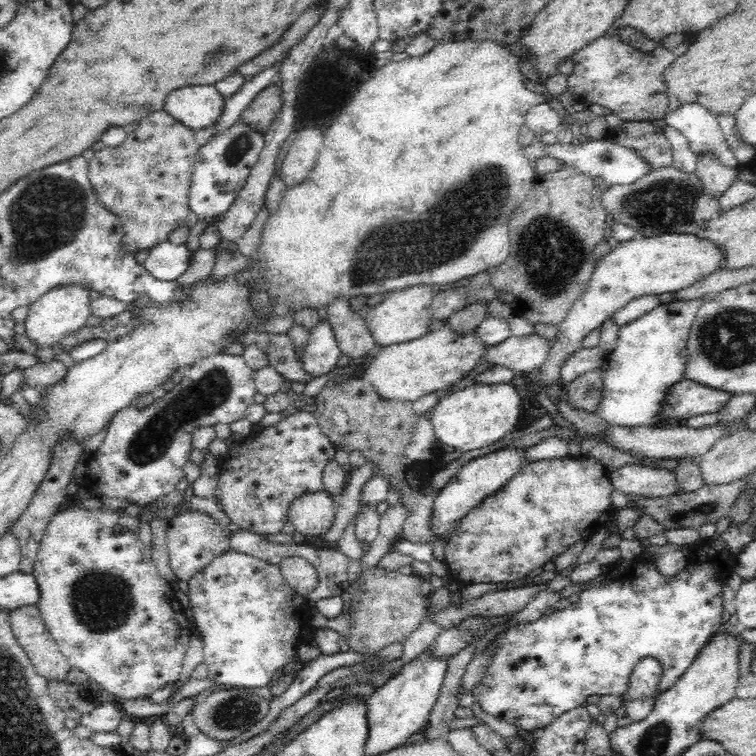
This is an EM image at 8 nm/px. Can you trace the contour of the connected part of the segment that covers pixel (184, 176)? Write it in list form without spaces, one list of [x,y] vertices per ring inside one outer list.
[[[162,109],[144,116],[135,129],[127,134],[123,144],[115,148],[102,148],[95,152],[90,160],[89,180],[96,191],[98,201],[102,203],[102,207],[116,213],[122,221],[124,251],[136,254],[139,250],[151,249],[158,243],[166,242],[170,232],[185,224],[186,216],[190,212],[189,188],[195,169],[196,155],[201,148],[196,144],[194,135],[194,130],[186,128]]]

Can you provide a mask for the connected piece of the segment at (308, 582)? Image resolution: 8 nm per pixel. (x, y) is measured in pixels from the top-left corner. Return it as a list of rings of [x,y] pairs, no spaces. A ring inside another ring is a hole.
[[[287,557],[278,564],[284,580],[298,593],[310,594],[318,584],[318,571],[301,557]]]

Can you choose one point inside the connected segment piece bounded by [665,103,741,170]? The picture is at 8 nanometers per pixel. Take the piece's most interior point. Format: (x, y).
(697, 124)

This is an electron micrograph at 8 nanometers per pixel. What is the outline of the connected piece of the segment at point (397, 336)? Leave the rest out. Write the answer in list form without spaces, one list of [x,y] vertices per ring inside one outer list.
[[[418,285],[390,292],[380,303],[363,312],[367,327],[377,344],[382,347],[416,340],[428,332],[433,318],[433,300],[437,287]]]

